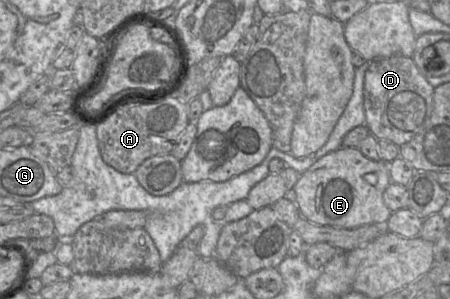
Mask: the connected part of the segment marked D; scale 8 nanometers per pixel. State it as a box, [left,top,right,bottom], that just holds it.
[364,55,434,147]

